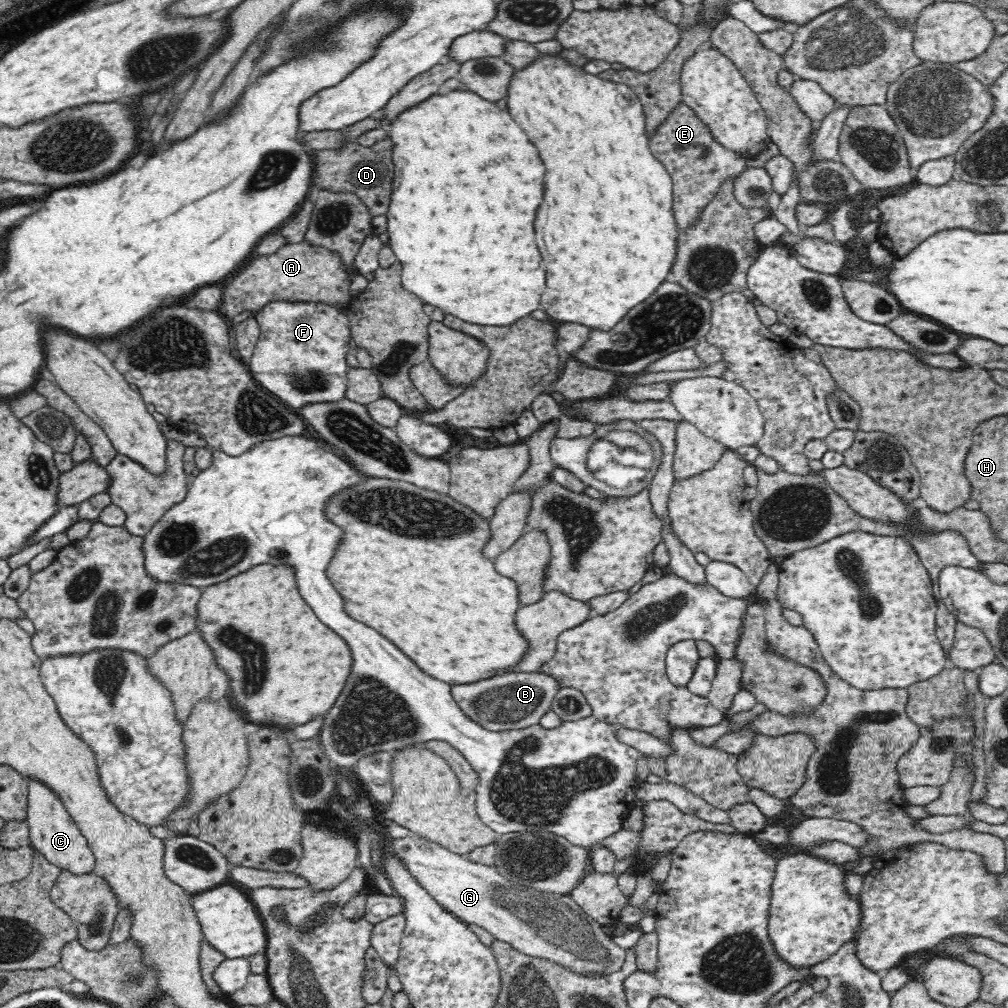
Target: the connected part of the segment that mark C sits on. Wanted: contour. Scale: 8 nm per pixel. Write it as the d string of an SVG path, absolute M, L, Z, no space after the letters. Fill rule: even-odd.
M28 778L27 801L26 817L29 824L29 839L35 850L44 855L44 858L52 866L57 866L61 871L67 870L76 876L95 872L95 856L87 845L87 840L83 837L81 830L59 798L41 782Z

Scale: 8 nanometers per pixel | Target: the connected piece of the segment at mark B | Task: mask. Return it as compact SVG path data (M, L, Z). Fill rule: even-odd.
M540 670L538 672L504 672L496 674L490 678L471 682L470 684L458 684L452 686L452 695L460 709L470 717L470 719L484 725L489 730L521 729L532 726L539 722L540 717L551 708L552 702L558 694L561 686L558 681Z

